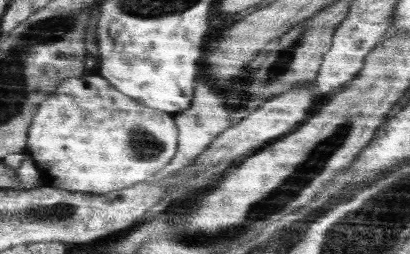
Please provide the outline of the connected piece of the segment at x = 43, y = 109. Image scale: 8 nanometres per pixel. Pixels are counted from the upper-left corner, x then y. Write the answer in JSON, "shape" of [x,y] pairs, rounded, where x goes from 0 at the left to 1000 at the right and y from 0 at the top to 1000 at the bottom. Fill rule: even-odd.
{"shape":[[[207,291],[156,315],[100,402],[68,508],[61,598],[83,630],[102,736],[259,764],[383,697],[432,591],[434,524],[422,449],[366,433],[341,398],[288,362],[249,299]]]}

